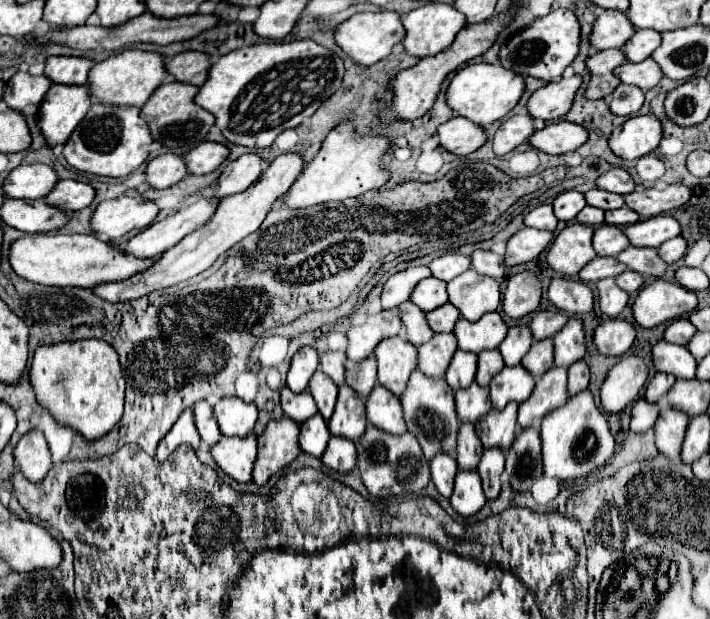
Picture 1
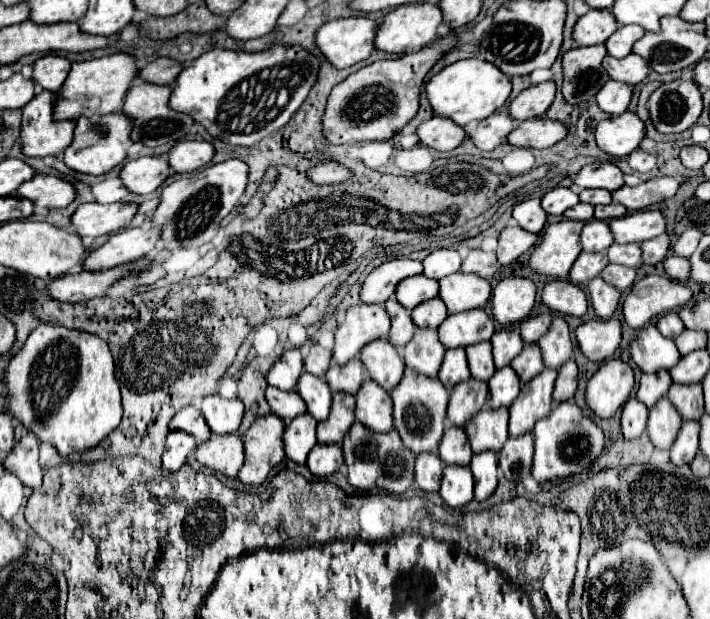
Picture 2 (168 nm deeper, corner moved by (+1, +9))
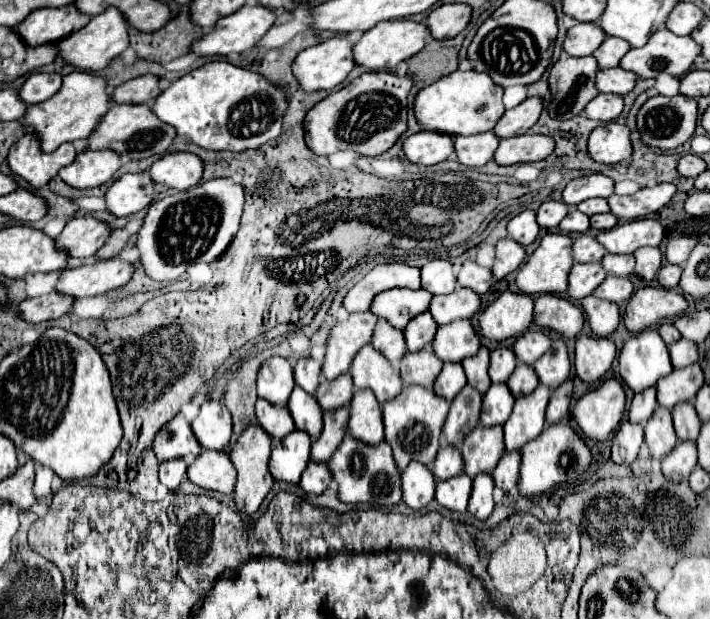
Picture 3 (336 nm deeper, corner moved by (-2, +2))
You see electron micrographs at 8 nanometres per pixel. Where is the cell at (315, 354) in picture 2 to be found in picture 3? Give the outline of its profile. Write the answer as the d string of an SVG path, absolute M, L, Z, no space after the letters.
M298 359L294 363L294 381L296 385L300 385L306 393L316 393L316 385L318 385L318 377L320 377L320 363L314 359Z

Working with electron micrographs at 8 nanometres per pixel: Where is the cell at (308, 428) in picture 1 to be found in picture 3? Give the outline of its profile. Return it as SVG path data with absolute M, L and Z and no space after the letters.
M294 431L292 435L284 437L284 441L276 445L270 455L272 479L296 485L310 461L308 449L310 449L310 437L306 433Z

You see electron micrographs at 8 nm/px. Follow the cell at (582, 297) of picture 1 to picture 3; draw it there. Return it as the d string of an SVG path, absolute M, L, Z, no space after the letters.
M540 295L534 301L534 323L560 333L564 339L574 339L582 331L584 313L558 295Z

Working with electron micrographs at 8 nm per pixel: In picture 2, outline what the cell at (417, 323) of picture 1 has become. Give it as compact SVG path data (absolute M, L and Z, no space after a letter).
M395 298L387 300L385 302L385 308L389 310L389 316L391 316L391 332L389 332L389 340L395 344L395 346L405 346L409 342L409 338L413 338L417 326L415 322L411 320L411 312L405 310Z

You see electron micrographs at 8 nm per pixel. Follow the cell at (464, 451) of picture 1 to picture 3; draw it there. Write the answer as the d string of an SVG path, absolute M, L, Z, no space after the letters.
M442 445L432 467L432 475L436 481L446 481L462 473L464 463L460 461L460 449L452 445Z

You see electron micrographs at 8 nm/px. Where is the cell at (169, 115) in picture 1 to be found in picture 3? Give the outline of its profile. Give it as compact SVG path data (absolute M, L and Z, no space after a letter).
M112 105L92 135L86 139L86 149L112 149L114 153L128 155L130 159L146 159L152 155L162 155L174 137L176 131L170 125L158 121L156 115L150 113L148 105Z

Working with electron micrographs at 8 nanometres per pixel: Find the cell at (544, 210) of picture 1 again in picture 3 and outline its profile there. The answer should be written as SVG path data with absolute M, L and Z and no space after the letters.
M530 209L522 211L520 215L516 215L514 219L508 221L508 235L524 247L536 239L538 231L540 231L540 227L536 225L536 213Z

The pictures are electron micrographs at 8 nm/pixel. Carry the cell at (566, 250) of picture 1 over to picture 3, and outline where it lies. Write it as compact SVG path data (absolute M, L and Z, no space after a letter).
M548 233L518 271L516 285L526 295L562 293L566 291L572 265L572 239L564 233Z

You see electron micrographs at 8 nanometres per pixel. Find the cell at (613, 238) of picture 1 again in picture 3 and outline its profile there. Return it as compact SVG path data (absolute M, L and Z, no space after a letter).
M584 233L584 235L576 235L574 237L572 255L574 255L574 261L578 261L578 263L590 263L590 259L598 259L600 261L606 255L606 251L596 241L596 237Z

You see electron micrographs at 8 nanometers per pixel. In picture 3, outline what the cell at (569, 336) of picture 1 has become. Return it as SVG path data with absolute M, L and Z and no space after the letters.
M562 339L554 341L550 351L536 361L534 371L538 375L538 381L546 385L550 391L554 391L558 385L562 385L568 375L570 375L570 359L568 359L568 349Z

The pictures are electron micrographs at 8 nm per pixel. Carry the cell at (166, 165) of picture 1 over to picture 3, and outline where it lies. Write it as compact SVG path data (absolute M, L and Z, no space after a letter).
M126 173L114 181L104 199L106 211L114 217L126 217L148 207L156 197L156 187L148 181L146 173Z

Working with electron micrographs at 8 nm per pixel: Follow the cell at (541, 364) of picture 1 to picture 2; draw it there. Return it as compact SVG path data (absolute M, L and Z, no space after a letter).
M537 344L525 346L523 352L513 358L511 368L517 372L521 382L529 382L533 376L537 376L543 370L543 358L541 358L541 348Z

